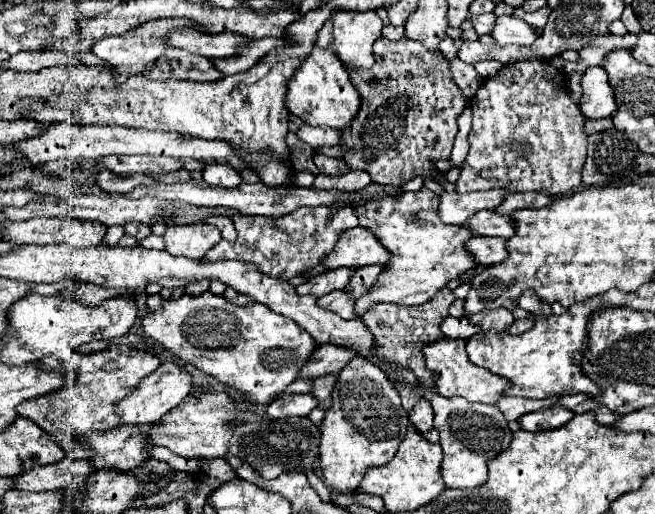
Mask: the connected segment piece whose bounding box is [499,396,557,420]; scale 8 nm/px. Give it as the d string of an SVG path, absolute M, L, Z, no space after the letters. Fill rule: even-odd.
M503 396L503 400L499 400L499 410L503 412L503 416L507 420L519 420L523 414L533 412L537 408L551 408L557 402L557 398L549 398L549 400L529 400L529 398L509 398Z

